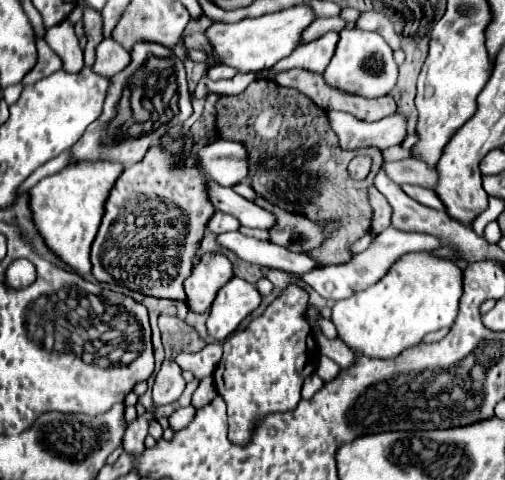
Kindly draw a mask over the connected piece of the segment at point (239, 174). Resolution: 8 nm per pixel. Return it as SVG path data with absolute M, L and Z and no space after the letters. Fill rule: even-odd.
M214 140L198 150L200 162L208 176L220 186L236 186L248 178L248 150L242 142Z

